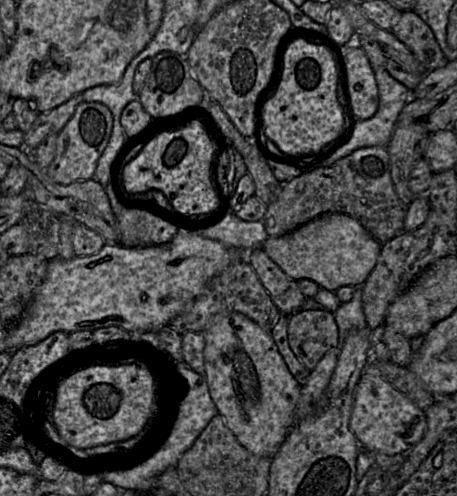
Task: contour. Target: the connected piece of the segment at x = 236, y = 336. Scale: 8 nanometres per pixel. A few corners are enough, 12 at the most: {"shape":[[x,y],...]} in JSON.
{"shape":[[245,315],[203,333],[205,380],[244,448],[273,458],[301,386]]}

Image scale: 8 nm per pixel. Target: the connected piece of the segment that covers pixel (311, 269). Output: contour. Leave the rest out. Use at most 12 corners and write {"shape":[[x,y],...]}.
{"shape":[[329,212],[262,248],[289,278],[363,285],[382,244]]}

